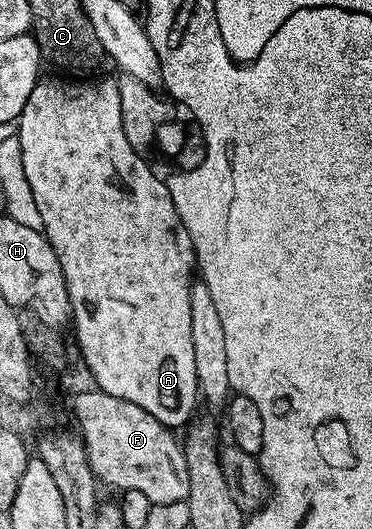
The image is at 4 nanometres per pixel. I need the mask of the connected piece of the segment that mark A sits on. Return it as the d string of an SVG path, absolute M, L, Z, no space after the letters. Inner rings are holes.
M46 76L37 79L34 90L30 90L30 98L26 101L18 121L18 135L21 140L26 181L30 184L30 191L34 194L34 201L42 216L44 237L50 242L66 278L66 290L70 294L72 307L70 324L71 327L76 327L76 344L80 347L80 356L84 359L93 382L96 383L93 385L99 391L114 394L114 398L122 398L126 402L134 402L134 406L142 406L146 414L158 418L158 422L162 422L168 428L183 429L193 419L197 411L196 404L198 405L194 346L190 335L190 290L194 283L196 255L190 242L190 234L186 234L186 226L182 226L182 218L178 218L178 210L174 210L174 198L170 198L167 183L163 179L159 180L152 173L151 166L144 161L147 159L136 152L134 146L130 146L130 142L126 142L126 133L122 131L122 102L118 98L115 79L63 80L60 76Z

